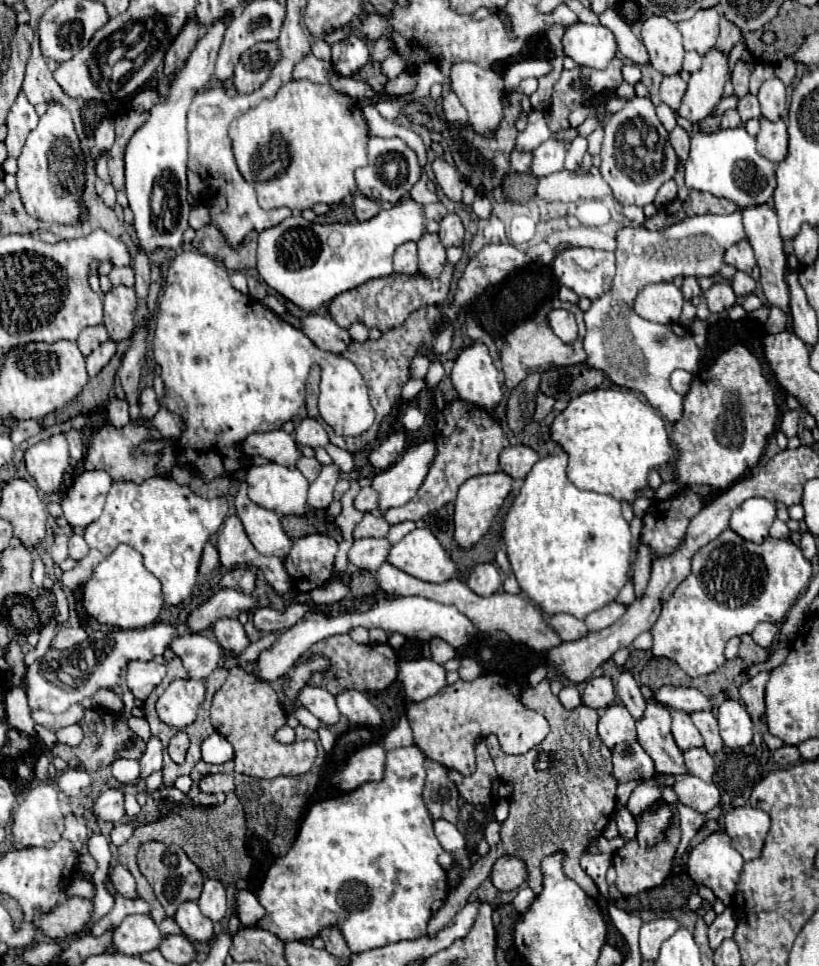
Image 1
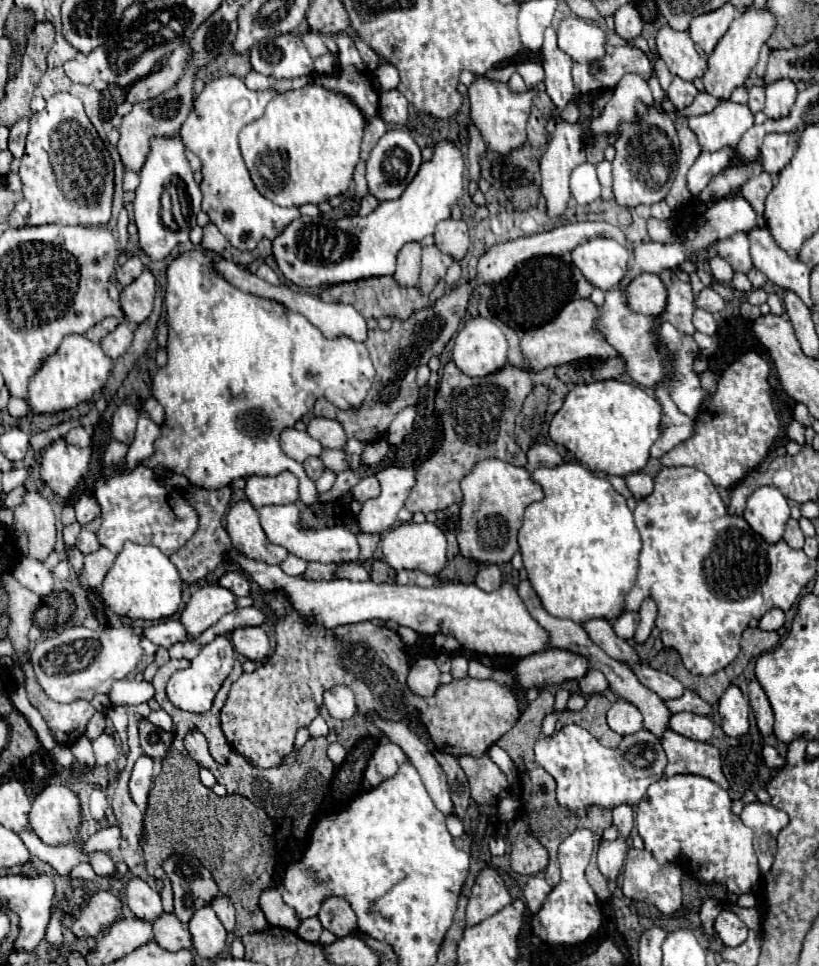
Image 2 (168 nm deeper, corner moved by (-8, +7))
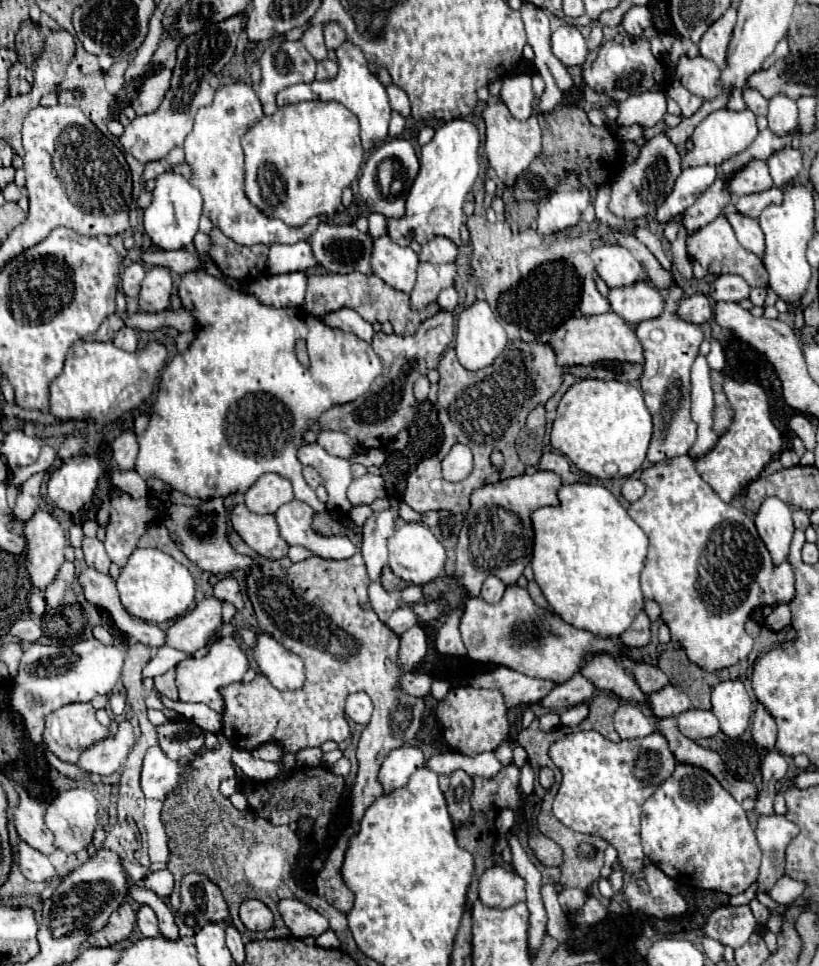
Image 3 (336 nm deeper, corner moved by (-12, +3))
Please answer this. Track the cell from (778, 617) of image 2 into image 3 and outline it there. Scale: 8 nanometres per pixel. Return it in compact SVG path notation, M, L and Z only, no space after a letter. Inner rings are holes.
M777 605L771 615L765 617L765 627L771 631L781 631L791 623L791 613L789 613L789 605Z

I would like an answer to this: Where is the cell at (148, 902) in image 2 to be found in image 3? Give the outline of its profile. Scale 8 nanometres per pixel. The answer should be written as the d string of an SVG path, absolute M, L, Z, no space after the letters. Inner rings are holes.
M141 905L141 909L137 911L137 925L143 933L143 937L159 937L159 929L157 929L157 915L149 905Z

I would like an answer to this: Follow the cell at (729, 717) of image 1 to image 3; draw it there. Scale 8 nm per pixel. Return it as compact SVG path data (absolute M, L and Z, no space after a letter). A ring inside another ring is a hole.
M723 681L713 689L711 695L713 713L721 723L721 731L727 737L741 737L749 727L751 699L741 681Z

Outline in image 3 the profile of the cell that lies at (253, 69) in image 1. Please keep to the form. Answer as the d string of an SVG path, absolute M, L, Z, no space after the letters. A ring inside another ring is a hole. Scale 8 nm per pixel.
M285 39L269 41L263 49L263 53L259 55L259 65L261 65L263 79L255 87L255 93L261 99L265 115L275 113L275 109L277 109L275 97L281 89L285 89L293 83L309 83L309 81L315 79L315 59L309 55L309 51L303 47L301 41L285 41Z

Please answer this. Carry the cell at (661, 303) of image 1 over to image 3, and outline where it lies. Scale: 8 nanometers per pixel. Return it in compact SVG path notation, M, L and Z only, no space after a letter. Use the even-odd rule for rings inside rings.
M637 281L629 287L617 287L609 291L609 303L613 311L627 323L641 323L655 319L663 311L663 297L659 289L649 281Z

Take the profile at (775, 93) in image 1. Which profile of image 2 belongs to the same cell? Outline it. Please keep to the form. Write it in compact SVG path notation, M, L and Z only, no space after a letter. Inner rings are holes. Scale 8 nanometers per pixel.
M781 79L781 81L775 81L775 83L767 85L765 91L767 91L767 101L765 101L763 113L769 119L787 117L795 99L797 99L795 83L789 81L789 79Z

